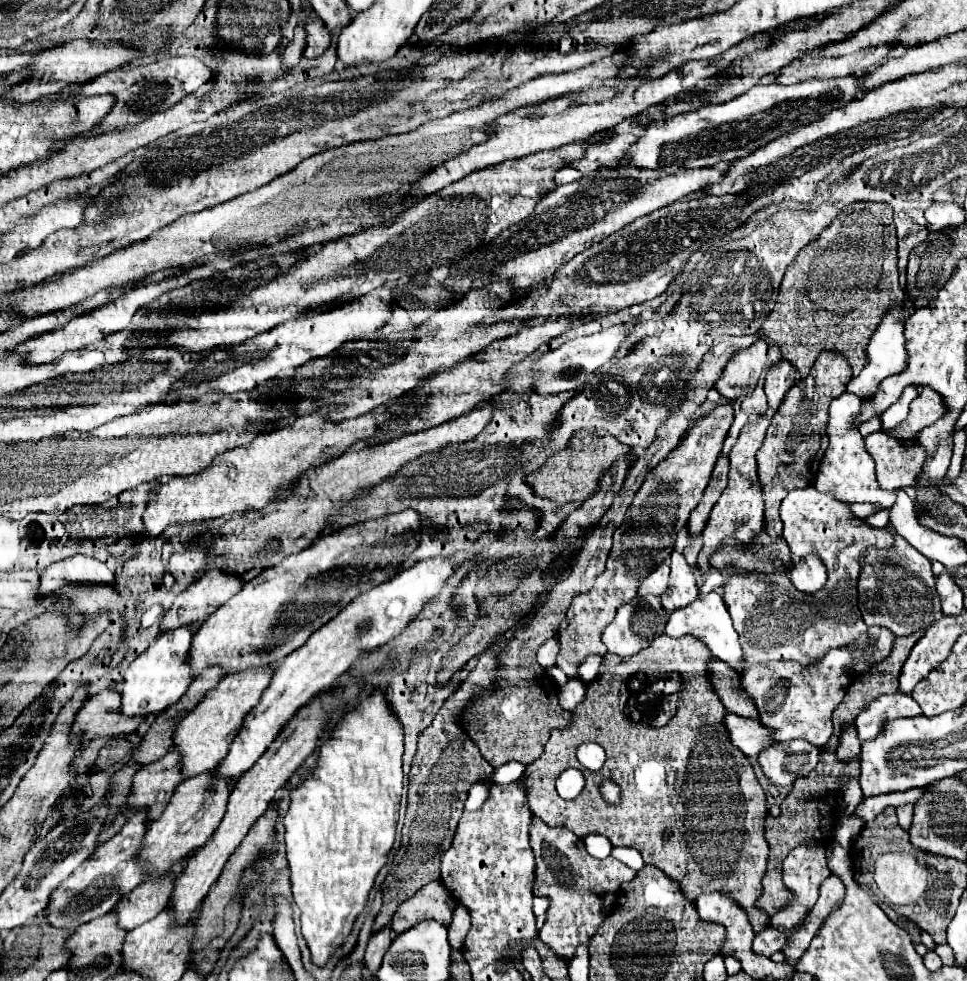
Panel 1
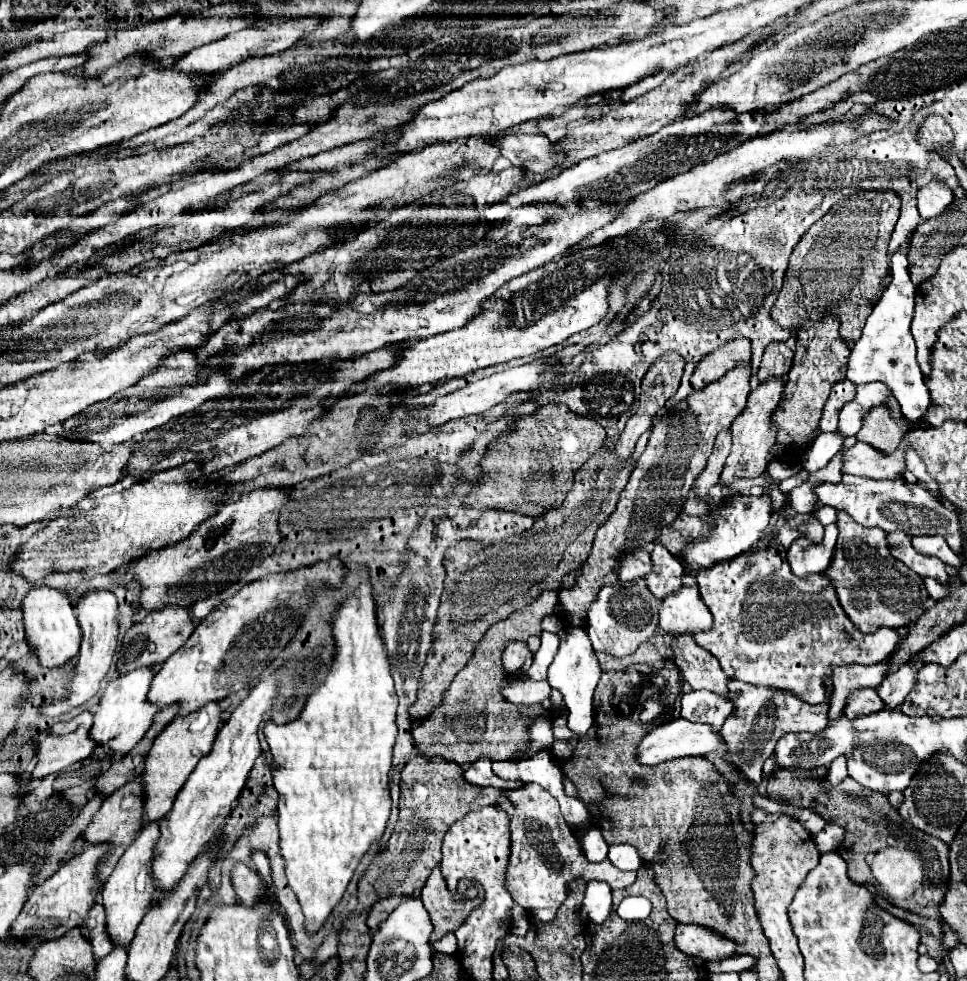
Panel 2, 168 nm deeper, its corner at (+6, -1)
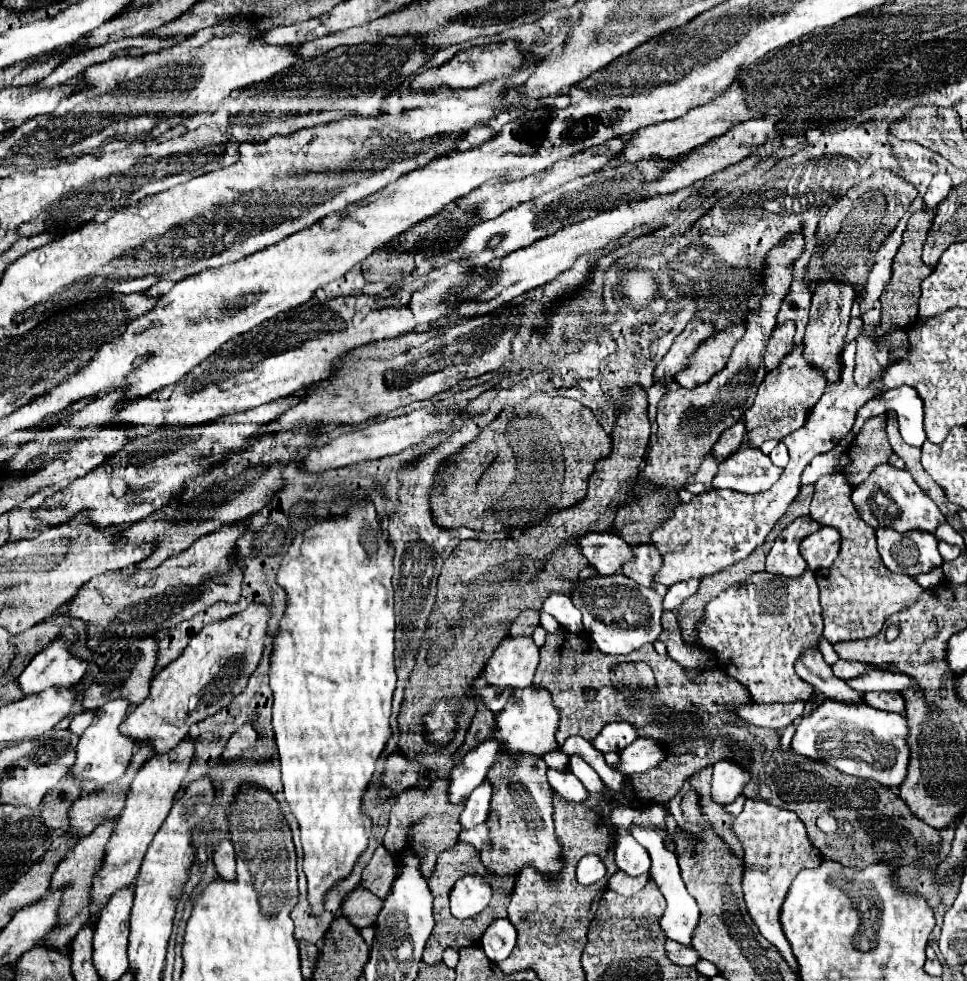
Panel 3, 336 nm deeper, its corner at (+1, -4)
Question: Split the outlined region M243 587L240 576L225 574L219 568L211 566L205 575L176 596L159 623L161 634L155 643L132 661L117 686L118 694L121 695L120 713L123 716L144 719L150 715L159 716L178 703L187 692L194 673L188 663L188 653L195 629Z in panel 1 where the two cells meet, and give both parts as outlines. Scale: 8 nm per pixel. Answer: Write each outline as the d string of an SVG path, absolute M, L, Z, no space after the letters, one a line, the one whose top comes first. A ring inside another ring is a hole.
M211 566L199 580L188 585L188 587L173 601L169 611L159 623L161 634L169 631L180 630L181 627L190 626L198 629L212 613L215 613L221 605L232 599L244 587L242 579L238 575L229 575L221 572L219 568Z
M190 626L180 630L159 634L147 650L136 657L123 673L123 680L117 686L120 699L120 713L126 718L159 716L169 707L177 704L187 692L194 671L188 663L188 653L195 629Z

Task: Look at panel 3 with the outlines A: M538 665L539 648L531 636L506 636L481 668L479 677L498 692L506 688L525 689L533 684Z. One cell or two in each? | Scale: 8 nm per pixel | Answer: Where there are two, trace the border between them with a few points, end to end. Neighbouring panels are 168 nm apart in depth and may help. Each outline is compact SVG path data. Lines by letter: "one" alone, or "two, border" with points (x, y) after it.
A: one

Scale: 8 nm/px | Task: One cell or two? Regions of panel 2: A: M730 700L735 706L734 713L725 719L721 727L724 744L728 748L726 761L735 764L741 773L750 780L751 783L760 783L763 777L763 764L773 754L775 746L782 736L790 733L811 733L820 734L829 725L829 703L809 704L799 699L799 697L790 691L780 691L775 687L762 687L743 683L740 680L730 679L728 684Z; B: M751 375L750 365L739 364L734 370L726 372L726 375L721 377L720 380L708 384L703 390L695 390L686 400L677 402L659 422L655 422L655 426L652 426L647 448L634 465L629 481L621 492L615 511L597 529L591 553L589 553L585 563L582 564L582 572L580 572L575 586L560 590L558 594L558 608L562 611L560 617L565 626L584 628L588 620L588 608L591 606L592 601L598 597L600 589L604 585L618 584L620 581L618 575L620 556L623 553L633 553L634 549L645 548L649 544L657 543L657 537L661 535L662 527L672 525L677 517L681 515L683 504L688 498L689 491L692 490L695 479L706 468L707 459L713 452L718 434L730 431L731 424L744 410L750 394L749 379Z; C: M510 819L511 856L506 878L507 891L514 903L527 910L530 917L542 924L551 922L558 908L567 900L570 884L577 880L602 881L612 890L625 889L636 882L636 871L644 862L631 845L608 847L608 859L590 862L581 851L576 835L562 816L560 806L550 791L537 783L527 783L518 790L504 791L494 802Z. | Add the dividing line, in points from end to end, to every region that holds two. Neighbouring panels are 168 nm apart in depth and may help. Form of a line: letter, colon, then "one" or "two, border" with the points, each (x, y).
A: one
B: one
C: two, border (608, 860), (620, 869), (635, 871)

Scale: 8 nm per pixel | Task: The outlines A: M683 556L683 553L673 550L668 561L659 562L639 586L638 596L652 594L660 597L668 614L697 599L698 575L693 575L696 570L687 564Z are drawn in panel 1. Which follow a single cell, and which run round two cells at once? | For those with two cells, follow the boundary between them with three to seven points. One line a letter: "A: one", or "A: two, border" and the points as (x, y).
A: two, border (668, 561), (668, 586), (660, 596)

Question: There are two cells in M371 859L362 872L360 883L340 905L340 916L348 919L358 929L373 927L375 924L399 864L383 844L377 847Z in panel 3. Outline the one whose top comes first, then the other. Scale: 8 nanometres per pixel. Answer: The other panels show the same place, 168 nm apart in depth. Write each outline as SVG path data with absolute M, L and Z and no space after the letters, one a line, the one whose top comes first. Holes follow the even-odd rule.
M383 844L377 847L371 859L362 872L359 885L384 900L392 887L399 863L394 861L392 854Z
M358 884L342 900L340 916L348 919L358 929L373 927L382 906L384 906L382 899Z

